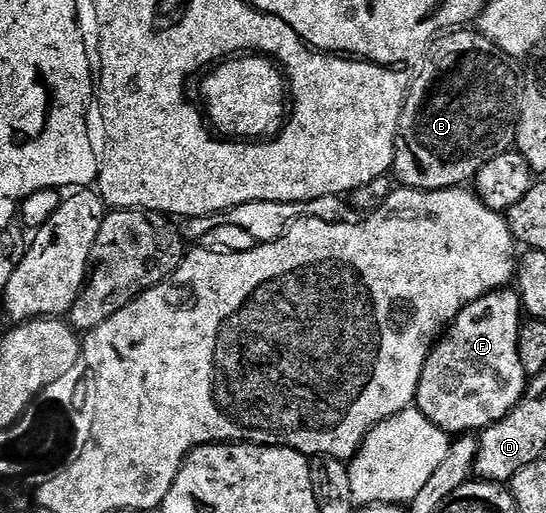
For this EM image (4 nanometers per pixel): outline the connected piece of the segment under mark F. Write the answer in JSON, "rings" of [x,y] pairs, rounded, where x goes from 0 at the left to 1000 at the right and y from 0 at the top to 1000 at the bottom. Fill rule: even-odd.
{"rings":[[[941,559],[910,563],[894,575],[879,575],[879,583],[857,591],[857,598],[850,598],[850,606],[842,606],[842,614],[835,614],[835,622],[821,635],[817,647],[802,659],[795,678],[789,680],[784,692],[784,700],[777,708],[777,723],[769,731],[769,754],[758,772],[758,789],[762,795],[766,795],[784,819],[799,825],[799,832],[806,832],[826,848],[868,848],[885,836],[892,836],[901,825],[923,817],[923,809],[936,805],[938,799],[949,791],[951,782],[956,780],[967,741],[960,715],[952,715],[952,676],[949,674],[949,655],[952,653],[952,637],[956,635],[958,624],[956,593],[949,581],[949,565]]]}

